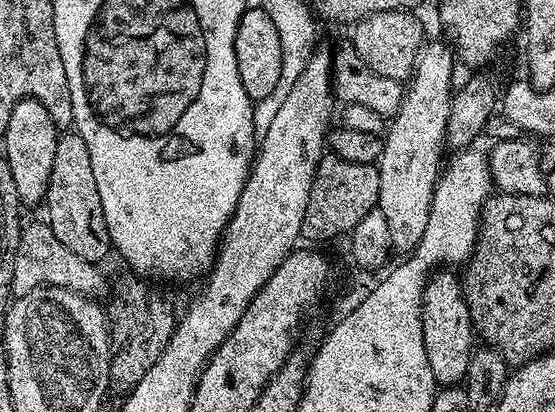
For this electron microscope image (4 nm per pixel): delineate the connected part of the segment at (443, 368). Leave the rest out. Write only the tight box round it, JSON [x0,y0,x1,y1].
[421,272,475,387]

